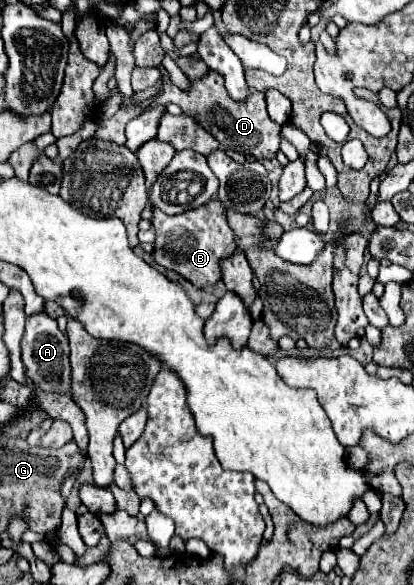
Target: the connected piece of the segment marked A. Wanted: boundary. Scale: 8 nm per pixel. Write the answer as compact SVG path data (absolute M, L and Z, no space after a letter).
M35 314L27 318L25 334L21 340L21 358L27 368L29 378L33 380L35 388L43 392L67 392L71 384L71 366L69 366L69 342L63 332L57 328L57 320L49 318L47 314Z

